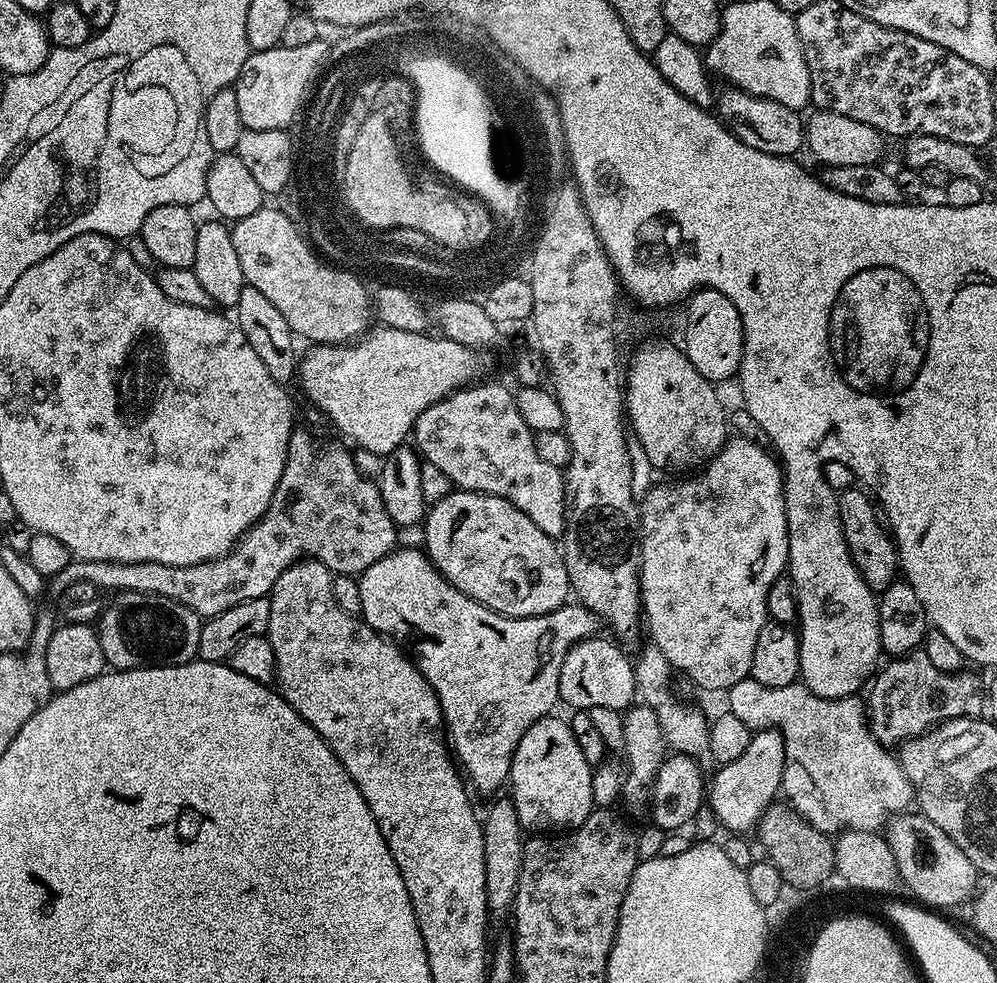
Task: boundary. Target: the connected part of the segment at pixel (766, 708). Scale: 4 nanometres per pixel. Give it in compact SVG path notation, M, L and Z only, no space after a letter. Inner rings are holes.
M749 678L727 689L726 696L727 711L732 712L734 718L746 722L748 728L776 728L780 731L786 746L786 762L780 783L783 799L806 823L820 832L839 834L850 828L875 832L883 829L893 816L913 807L914 789L910 778L906 778L899 759L893 753L891 756L888 753L891 751L872 737L866 704L859 695L831 700L814 694L802 682L775 688L762 686L762 682Z

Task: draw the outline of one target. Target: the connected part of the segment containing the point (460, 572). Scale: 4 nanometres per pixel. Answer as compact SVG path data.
M453 490L450 494L446 494L446 498L442 498L442 502L431 505L431 507L427 509L422 521L422 529L423 528L425 544L423 544L423 547L428 553L428 559L436 565L437 570L441 572L452 585L458 590L462 590L462 594L474 598L482 606L486 606L490 610L494 610L503 616L513 616L515 620L521 620L522 618L530 618L531 616L548 616L554 610L558 610L563 604L569 603L570 585L561 545L557 543L553 537L548 536L542 530L538 530L538 526L534 526L534 522L530 522L530 518L526 518L526 514L522 514L522 510L518 510L518 506L514 506L510 502L506 502L497 496L488 496L485 492Z

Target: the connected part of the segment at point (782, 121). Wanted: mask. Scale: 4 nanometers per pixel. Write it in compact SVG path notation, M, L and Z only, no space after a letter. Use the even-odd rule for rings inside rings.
M731 86L725 87L725 92L715 97L714 112L722 121L729 132L734 133L746 146L754 146L754 150L762 150L771 156L795 157L799 148L803 149L806 144L806 120L797 109L790 106L782 106L782 102L767 100L761 96L755 96L749 92L744 92L740 88Z

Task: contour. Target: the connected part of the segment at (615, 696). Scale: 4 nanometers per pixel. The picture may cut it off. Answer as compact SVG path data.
M600 639L579 640L566 654L566 662L562 662L560 699L565 705L568 703L572 710L606 706L623 713L633 706L638 696L636 670L633 661L624 657L624 652L620 649L623 647L619 643L611 639Z

